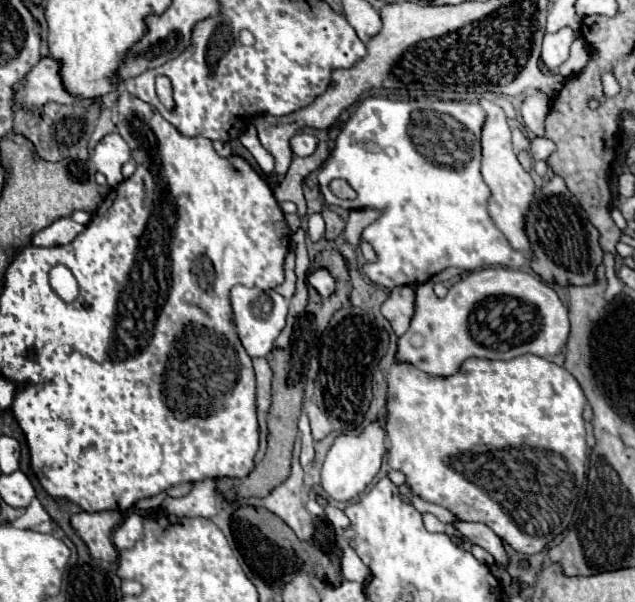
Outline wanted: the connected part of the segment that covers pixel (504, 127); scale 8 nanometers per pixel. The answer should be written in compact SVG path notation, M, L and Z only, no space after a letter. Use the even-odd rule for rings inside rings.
M481 99L479 101L483 111L485 111L485 123L483 123L483 131L481 131L481 145L483 145L483 179L487 183L487 187L491 189L491 197L489 197L489 215L493 219L493 223L503 231L503 235L509 239L509 243L523 251L529 253L529 241L525 239L525 231L523 231L523 217L525 211L529 207L529 203L533 201L533 193L535 193L535 183L531 179L531 175L521 167L515 151L513 151L513 143L511 143L511 129L507 123L507 117L503 113L501 107L497 107L495 103Z

